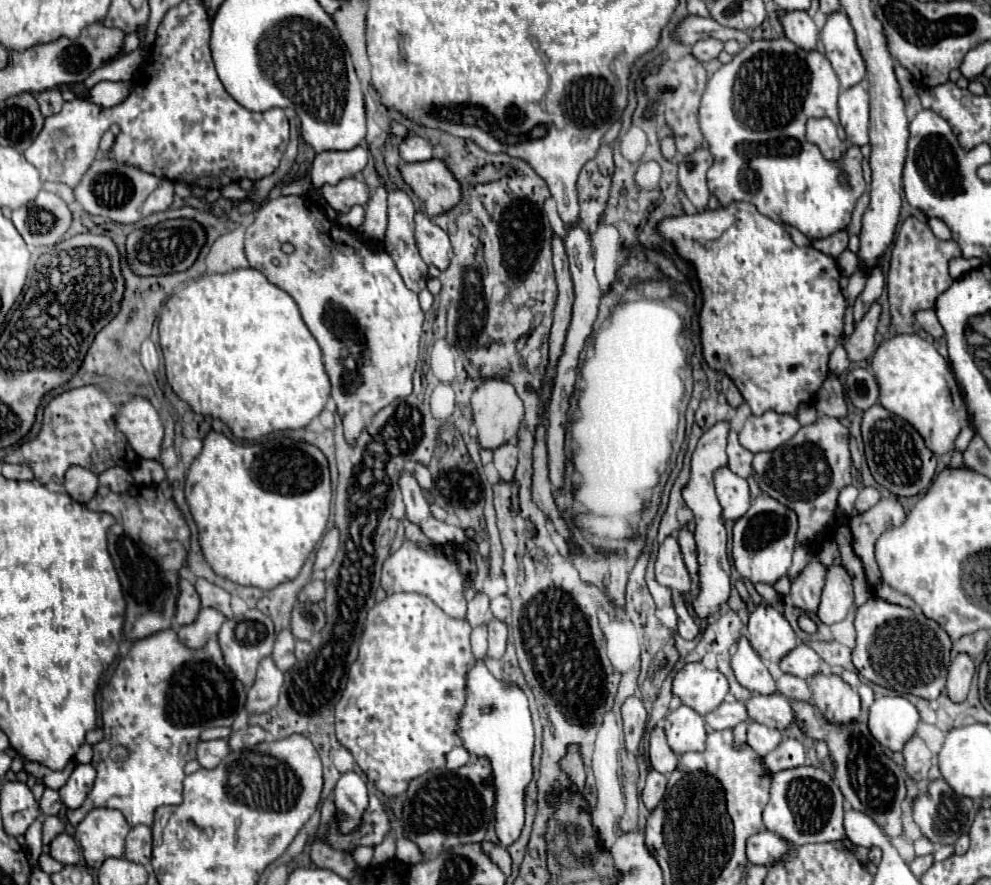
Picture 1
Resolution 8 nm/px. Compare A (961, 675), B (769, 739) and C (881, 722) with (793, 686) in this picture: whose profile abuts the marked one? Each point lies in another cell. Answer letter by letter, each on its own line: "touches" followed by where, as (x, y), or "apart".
A: apart
B: apart
C: apart

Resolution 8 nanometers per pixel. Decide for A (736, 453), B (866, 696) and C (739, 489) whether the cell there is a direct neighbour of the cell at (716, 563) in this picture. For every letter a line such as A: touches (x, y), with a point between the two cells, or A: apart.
A: touches (726, 446)
B: apart
C: touches (715, 492)

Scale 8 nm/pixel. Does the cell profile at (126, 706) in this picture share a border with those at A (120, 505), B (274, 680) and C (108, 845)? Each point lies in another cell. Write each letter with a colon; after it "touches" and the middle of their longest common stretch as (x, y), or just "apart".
A: touches (150, 635)
B: touches (245, 700)
C: touches (108, 808)

